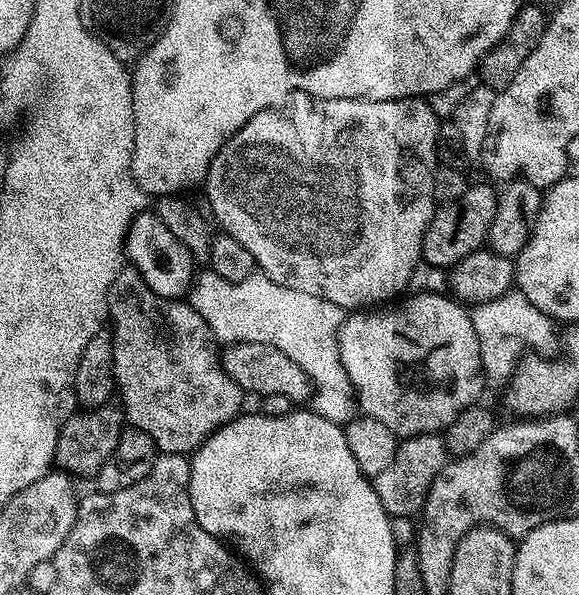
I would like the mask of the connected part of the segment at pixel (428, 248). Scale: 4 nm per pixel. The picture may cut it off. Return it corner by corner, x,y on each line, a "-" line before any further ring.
470,183
469,189
458,200
447,200
436,205
421,243
421,259
426,265
429,263
433,268
448,270
467,258
467,254
486,247
499,195
498,189
493,189
494,185
489,184

